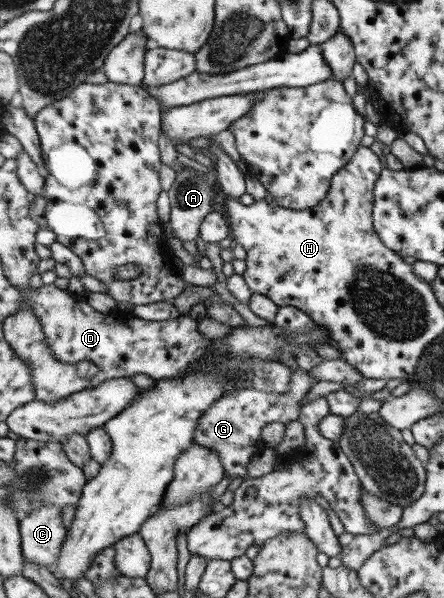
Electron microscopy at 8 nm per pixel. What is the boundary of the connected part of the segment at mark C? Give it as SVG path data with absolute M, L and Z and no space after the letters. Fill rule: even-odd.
M43 505L37 511L31 511L20 526L26 560L54 568L68 537L61 509L55 505Z

